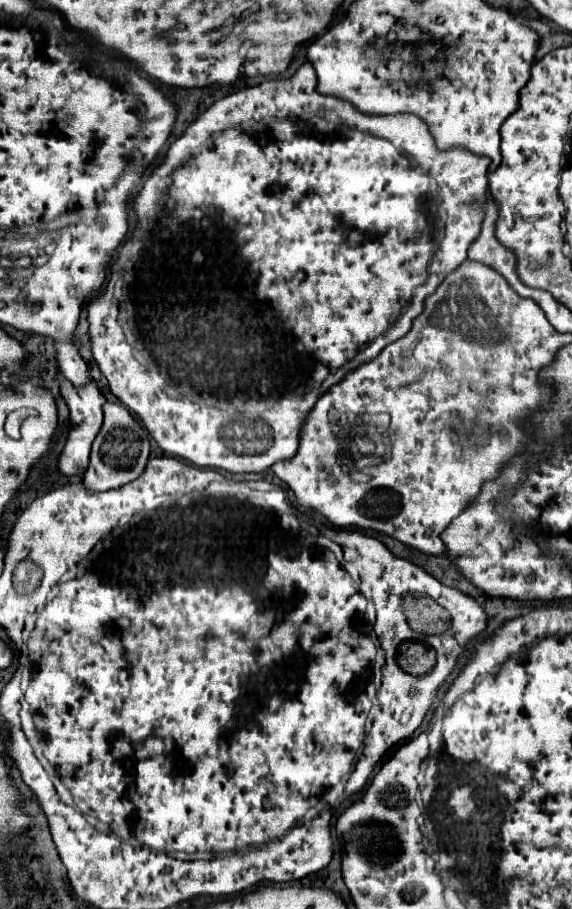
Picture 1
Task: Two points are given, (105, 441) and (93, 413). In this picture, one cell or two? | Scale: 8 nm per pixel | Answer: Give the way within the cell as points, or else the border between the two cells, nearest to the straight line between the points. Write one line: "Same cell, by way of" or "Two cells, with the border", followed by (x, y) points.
Two cells, with the border (80, 478), (89, 468), (92, 446), (95, 442), (95, 437), (97, 437), (101, 430), (102, 422), (104, 421), (103, 407), (107, 402)

